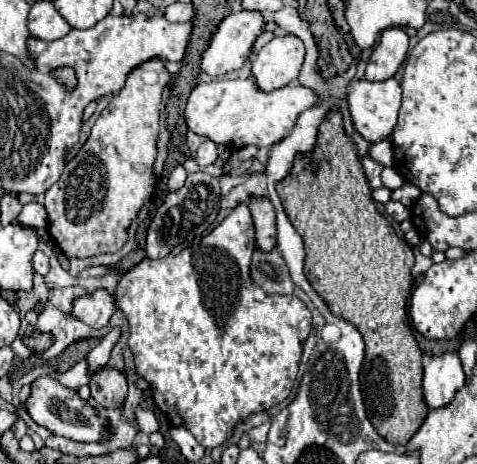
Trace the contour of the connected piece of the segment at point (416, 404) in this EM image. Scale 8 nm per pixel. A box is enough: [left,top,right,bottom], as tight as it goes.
[277,112,429,444]

